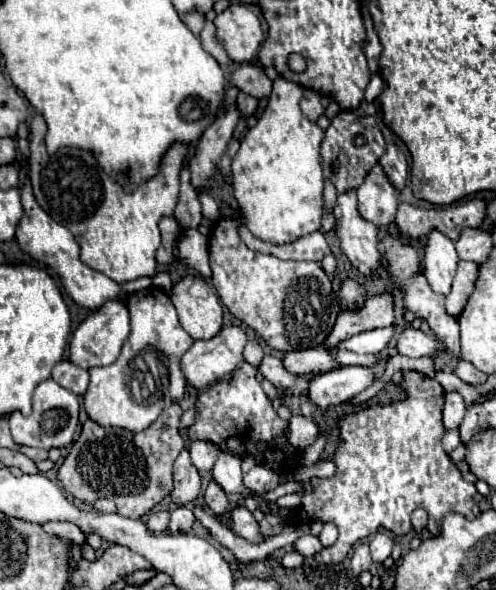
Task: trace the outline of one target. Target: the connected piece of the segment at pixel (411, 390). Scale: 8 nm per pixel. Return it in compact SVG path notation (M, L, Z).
M410 372L408 378L400 384L400 388L406 394L406 400L390 404L390 406L374 406L370 410L362 410L358 414L346 416L340 422L340 446L334 454L334 462L338 466L338 472L334 478L312 478L310 490L302 492L302 504L296 510L294 520L310 518L310 520L322 520L322 522L334 522L340 530L340 536L334 546L318 552L314 558L318 564L334 564L342 562L354 542L376 534L380 528L386 528L394 532L396 536L402 536L410 532L410 512L414 508L424 508L428 512L428 530L430 534L440 532L440 518L446 512L458 512L468 518L480 514L476 502L472 496L476 494L476 488L472 482L466 482L456 464L450 460L450 456L444 452L440 440L444 434L442 424L442 410L444 406L444 389L442 386L426 374Z

